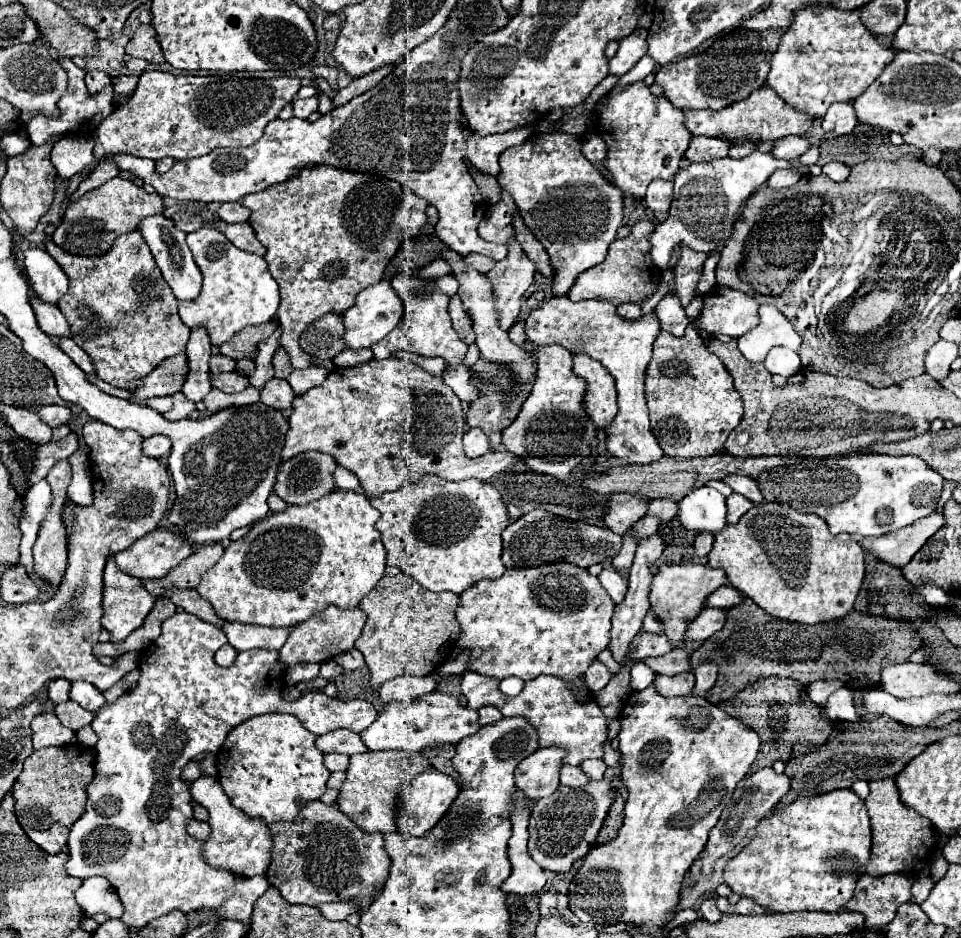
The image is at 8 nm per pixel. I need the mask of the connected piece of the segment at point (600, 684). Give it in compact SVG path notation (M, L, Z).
M594 660L594 662L590 664L590 668L586 670L584 678L586 678L588 690L590 690L590 692L598 692L598 690L602 690L602 688L608 684L608 680L612 678L612 674L610 674L610 670L608 670L600 660Z

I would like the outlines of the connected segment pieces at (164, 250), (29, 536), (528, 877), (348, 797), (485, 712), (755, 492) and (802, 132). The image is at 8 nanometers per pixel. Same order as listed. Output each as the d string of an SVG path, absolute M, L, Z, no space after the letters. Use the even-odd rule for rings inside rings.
M154 214L154 216L148 216L148 218L142 218L140 220L140 226L136 228L146 244L150 246L154 258L156 258L156 264L164 276L164 280L168 282L168 286L172 288L174 296L178 300L194 300L198 294L200 294L200 288L202 288L202 274L192 258L192 252L188 250L188 244L186 244L186 234L182 230L178 230L174 226L174 222L162 214Z
M38 482L28 490L28 496L22 498L22 518L20 518L20 530L22 530L22 542L20 542L20 562L26 566L28 574L32 574L32 546L36 542L36 534L40 528L40 522L44 520L44 514L48 512L52 504L52 494L48 482Z
M524 804L510 818L512 820L512 838L508 842L508 858L512 864L512 874L502 884L504 892L536 894L546 884L546 872L526 852L528 816L530 816L530 806Z
M380 750L380 752L364 752L364 754L352 754L350 766L346 770L346 782L340 788L338 806L342 812L350 814L354 822L360 828L366 828L366 832L394 832L394 804L402 788L412 782L422 770L426 770L430 764L420 752L398 752L398 750Z
M484 706L484 708L480 708L478 714L480 714L480 720L478 720L480 726L494 724L494 722L498 722L498 720L502 718L502 714L500 714L496 708L492 708L492 706Z
M728 474L728 478L722 478L722 482L728 484L734 492L752 500L754 504L760 504L764 500L754 478L748 478L748 476L742 476L742 474Z
M762 86L760 90L752 92L748 98L734 102L726 108L722 108L720 112L708 112L708 110L688 110L686 114L686 128L694 134L694 136L714 136L714 138L722 138L728 142L736 142L736 140L752 140L752 142L760 142L760 140L776 140L776 138L784 138L790 134L796 136L806 136L812 130L814 118L808 118L808 114L804 114L804 110L792 110L792 106L788 106L770 86Z

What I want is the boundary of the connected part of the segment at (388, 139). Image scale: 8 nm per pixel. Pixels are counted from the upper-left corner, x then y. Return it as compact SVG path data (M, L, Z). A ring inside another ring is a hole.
M448 18L448 22L440 32L436 32L432 38L428 38L418 48L414 48L412 54L402 64L396 64L380 84L356 96L352 102L330 110L316 122L308 122L300 118L290 118L284 122L276 118L266 126L264 136L256 144L248 148L216 148L206 156L176 162L166 174L156 172L154 168L156 162L148 158L132 158L132 154L116 154L116 158L106 158L106 160L116 162L118 170L122 172L132 172L140 176L146 184L154 186L160 196L170 196L176 200L200 200L200 202L238 202L246 194L262 192L272 184L290 180L300 166L308 168L316 164L326 164L352 172L378 174L400 182L406 190L414 192L416 196L424 198L428 204L438 208L440 222L436 224L436 236L444 244L448 244L448 248L456 250L460 256L478 252L494 260L504 260L508 254L506 246L482 242L482 238L478 236L478 224L486 215L487 206L484 205L485 202L478 192L474 178L470 176L470 166L486 174L498 174L500 172L498 156L506 148L522 144L534 132L534 126L522 126L520 130L510 130L508 134L480 136L480 134L472 134L470 128L462 122L460 94L456 82L460 74L460 62L474 44L476 38L473 38L470 29L458 18Z

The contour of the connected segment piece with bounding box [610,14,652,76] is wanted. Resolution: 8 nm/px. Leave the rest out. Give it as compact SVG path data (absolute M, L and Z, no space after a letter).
M644 14L640 18L636 32L630 34L628 38L620 40L620 48L618 48L616 56L610 60L612 76L624 76L646 54L646 34L648 34L650 22L652 22L652 14Z

